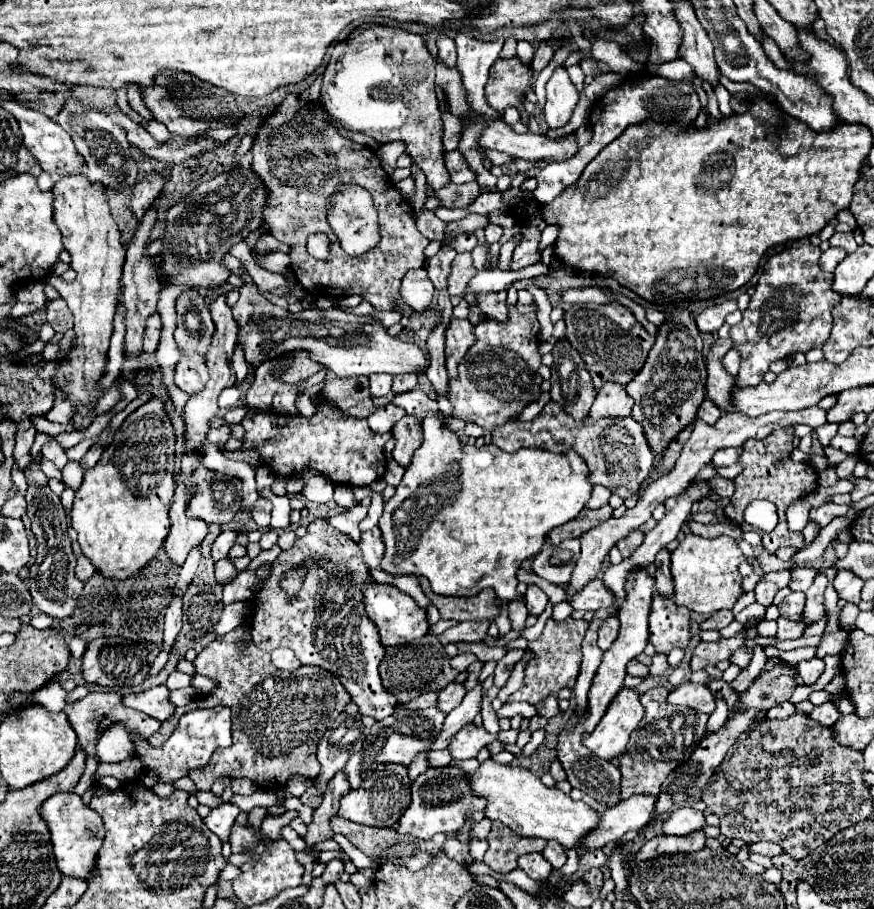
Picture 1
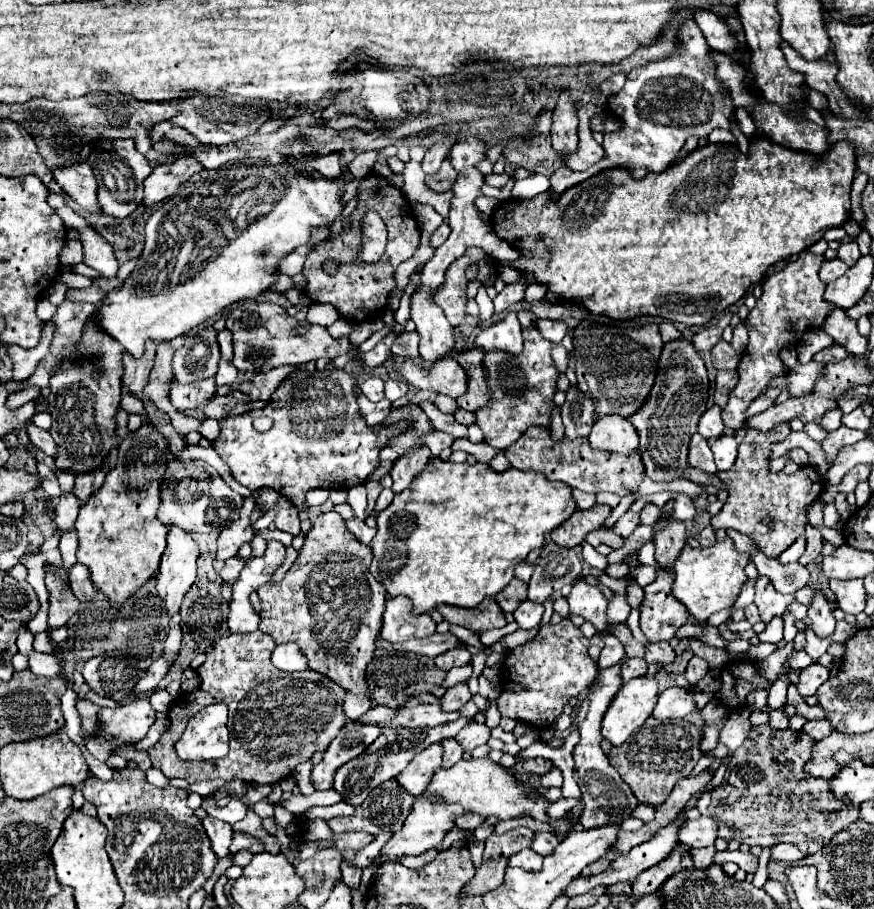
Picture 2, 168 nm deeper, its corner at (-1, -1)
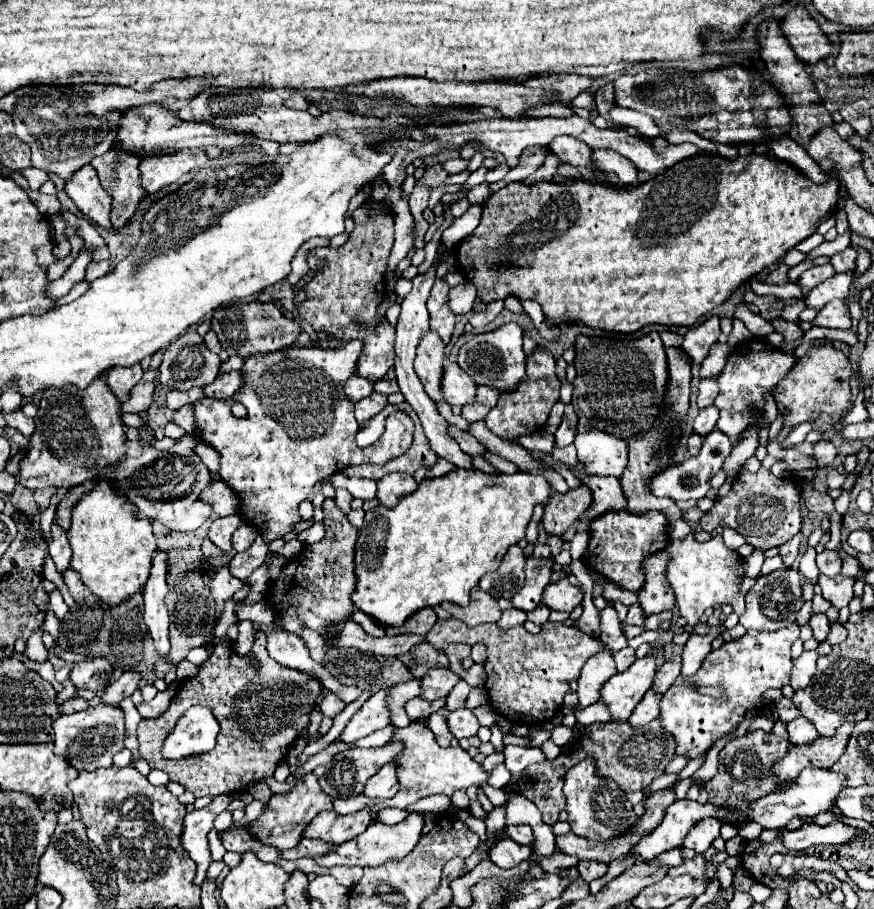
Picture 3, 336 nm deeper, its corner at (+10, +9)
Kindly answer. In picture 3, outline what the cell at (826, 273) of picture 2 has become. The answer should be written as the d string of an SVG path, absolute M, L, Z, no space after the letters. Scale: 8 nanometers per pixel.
M820 264L820 266L812 266L808 268L802 276L800 276L800 282L806 286L806 288L814 288L816 284L820 284L822 280L830 278L834 272L834 268L830 264Z

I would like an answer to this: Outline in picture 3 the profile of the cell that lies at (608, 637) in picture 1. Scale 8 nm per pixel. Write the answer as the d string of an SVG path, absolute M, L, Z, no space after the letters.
M602 646L602 650L598 652L598 656L592 656L586 660L586 664L582 666L580 678L578 678L578 706L576 710L582 710L594 702L600 700L600 688L602 684L616 674L616 664L612 658L612 652Z

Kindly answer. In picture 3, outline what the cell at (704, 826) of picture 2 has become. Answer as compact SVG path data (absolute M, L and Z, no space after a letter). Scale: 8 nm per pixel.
M700 820L692 832L684 838L684 848L690 848L694 852L706 852L712 846L712 840L720 834L720 822L718 820Z

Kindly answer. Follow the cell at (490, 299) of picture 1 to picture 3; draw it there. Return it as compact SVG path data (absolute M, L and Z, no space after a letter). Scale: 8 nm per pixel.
M508 322L498 326L492 332L474 334L464 346L458 350L458 364L460 368L476 382L488 384L496 390L508 390L524 378L524 362L526 354L522 350L522 328L516 322Z

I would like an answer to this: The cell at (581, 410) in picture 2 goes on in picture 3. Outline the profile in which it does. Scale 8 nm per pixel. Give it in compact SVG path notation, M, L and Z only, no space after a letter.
M566 404L562 424L558 426L558 430L556 430L556 434L554 434L554 438L556 438L556 444L558 444L558 446L568 446L568 444L572 444L572 442L574 442L576 424L578 424L576 412L574 412L572 404Z

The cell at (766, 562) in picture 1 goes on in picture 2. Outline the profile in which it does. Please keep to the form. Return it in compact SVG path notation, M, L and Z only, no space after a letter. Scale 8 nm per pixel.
M807 526L807 548L805 548L805 554L799 558L799 564L807 566L807 564L815 562L815 558L817 558L819 552L821 552L821 542L823 542L821 538L823 538L823 536L821 536L819 528Z

